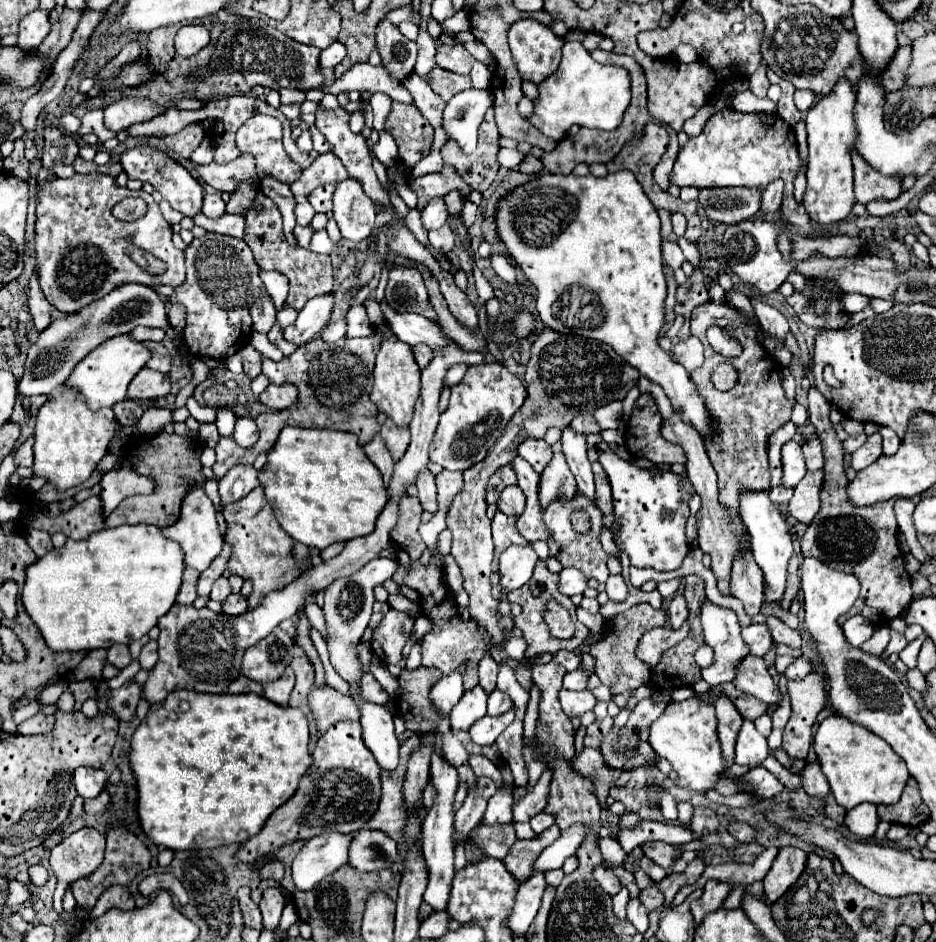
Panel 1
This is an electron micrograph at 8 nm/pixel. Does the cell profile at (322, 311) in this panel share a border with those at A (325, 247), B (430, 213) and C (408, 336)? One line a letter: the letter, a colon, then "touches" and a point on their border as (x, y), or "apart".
A: apart
B: apart
C: apart

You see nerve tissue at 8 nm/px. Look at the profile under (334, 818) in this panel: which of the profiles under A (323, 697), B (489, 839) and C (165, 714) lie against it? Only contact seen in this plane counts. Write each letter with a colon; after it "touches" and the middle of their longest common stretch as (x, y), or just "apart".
A: touches (339, 721)
B: apart
C: touches (285, 801)

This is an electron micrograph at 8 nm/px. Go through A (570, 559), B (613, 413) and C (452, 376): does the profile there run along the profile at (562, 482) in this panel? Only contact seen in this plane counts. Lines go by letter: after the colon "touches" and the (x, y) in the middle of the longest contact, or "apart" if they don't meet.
A: touches (561, 500)
B: apart
C: apart

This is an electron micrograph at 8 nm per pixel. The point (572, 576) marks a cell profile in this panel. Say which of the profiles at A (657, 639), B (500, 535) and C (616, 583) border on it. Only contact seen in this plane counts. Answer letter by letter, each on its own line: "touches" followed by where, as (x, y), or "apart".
A: apart
B: apart
C: apart

